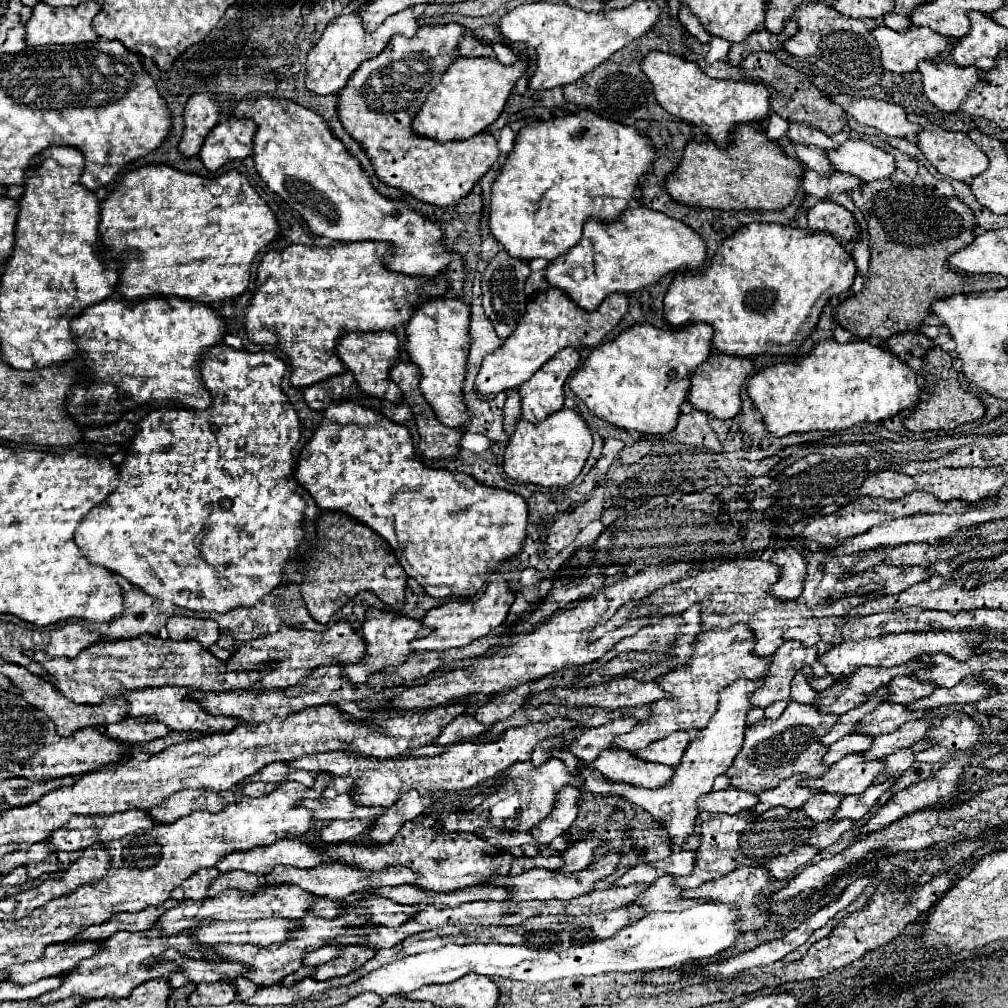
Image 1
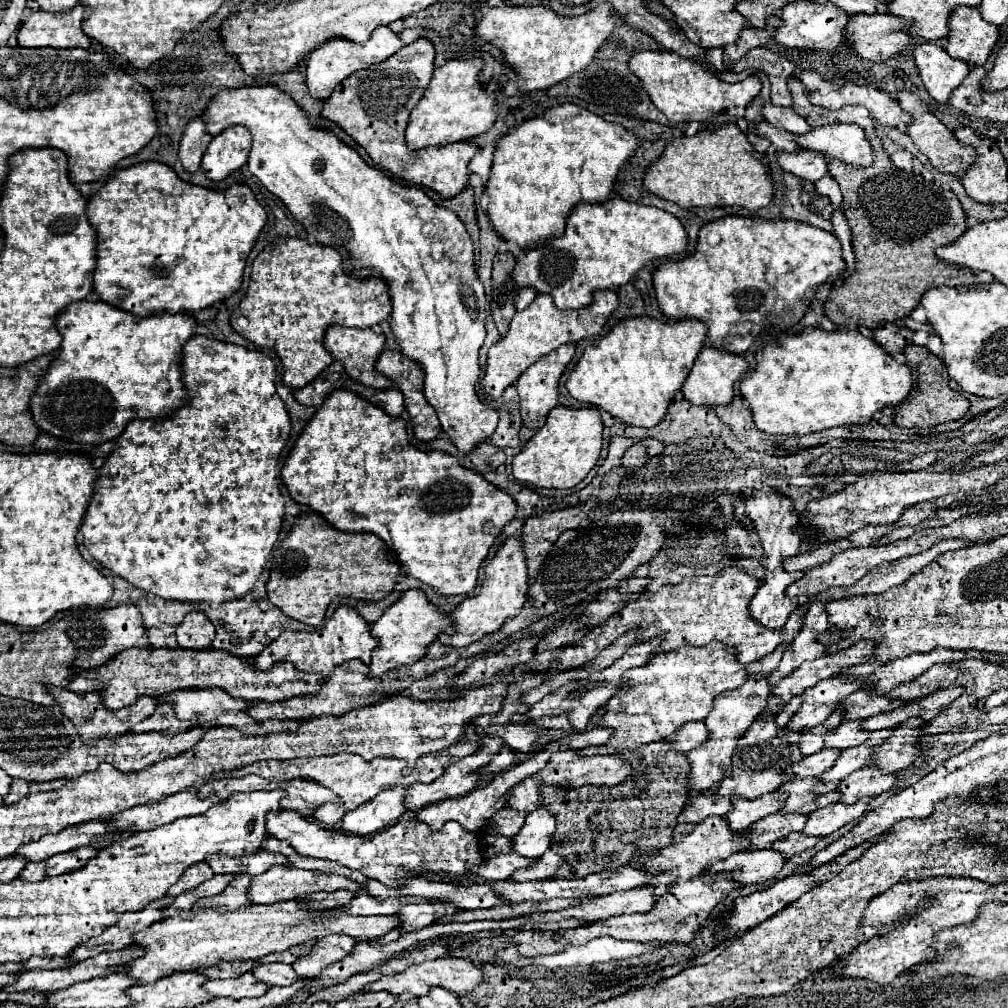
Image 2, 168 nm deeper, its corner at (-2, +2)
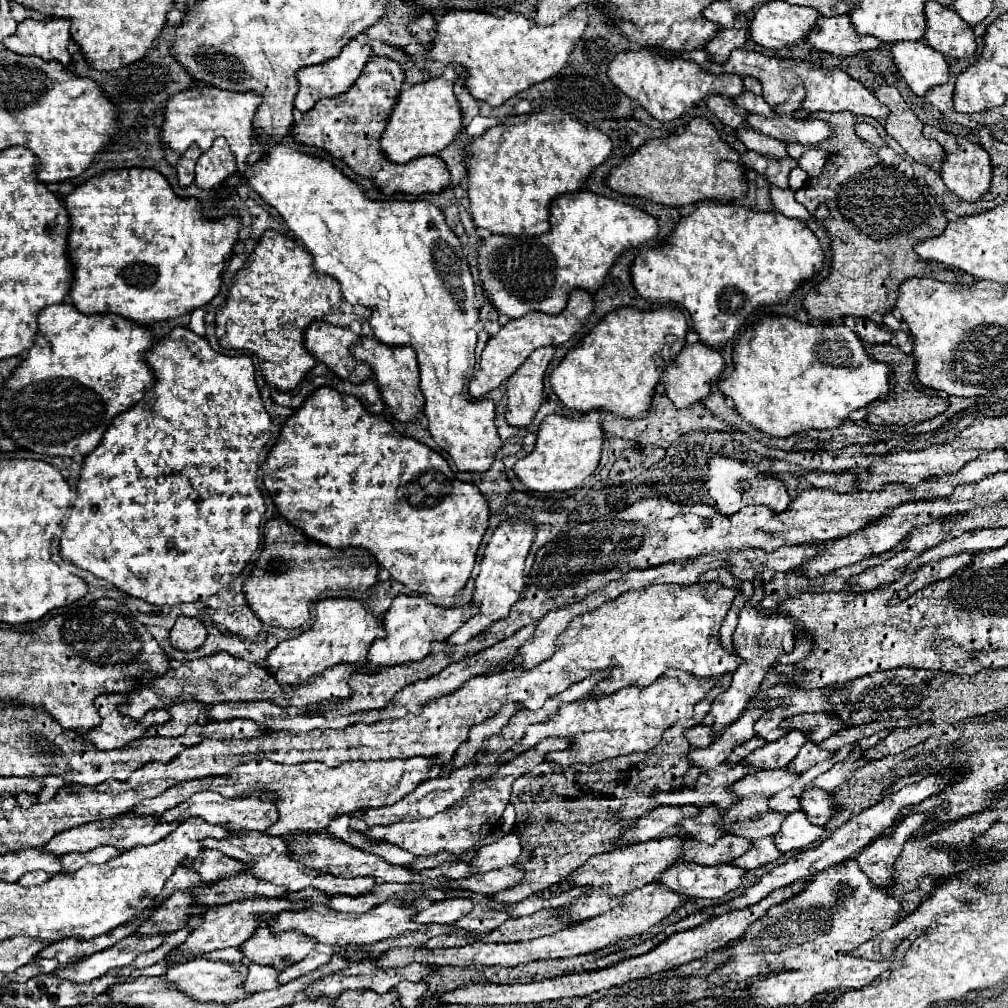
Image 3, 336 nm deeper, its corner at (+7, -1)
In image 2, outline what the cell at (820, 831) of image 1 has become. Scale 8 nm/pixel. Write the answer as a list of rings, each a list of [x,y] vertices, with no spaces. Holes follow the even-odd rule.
[[[791,832],[789,836],[773,842],[771,848],[783,852],[785,856],[793,856],[793,854],[799,854],[799,852],[803,852],[803,850],[813,848],[813,846],[815,846],[817,842],[821,842],[821,840],[823,840],[823,838],[811,838],[811,836],[803,834],[803,832]]]

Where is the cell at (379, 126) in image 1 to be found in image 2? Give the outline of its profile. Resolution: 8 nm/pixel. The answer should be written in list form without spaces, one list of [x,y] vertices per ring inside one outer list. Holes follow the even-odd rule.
[[[417,38],[409,46],[395,52],[391,58],[387,58],[375,66],[369,66],[367,70],[357,70],[355,74],[351,74],[351,78],[345,78],[333,90],[331,98],[325,100],[321,114],[325,118],[333,120],[335,124],[339,124],[359,146],[363,146],[367,150],[371,160],[377,166],[381,166],[383,170],[387,170],[391,176],[401,178],[411,184],[417,184],[417,186],[431,188],[441,198],[455,198],[459,192],[463,192],[467,188],[469,176],[471,176],[469,162],[481,148],[471,142],[459,142],[459,144],[455,142],[455,144],[433,146],[433,148],[423,148],[423,150],[409,150],[405,144],[405,122],[407,122],[411,110],[415,108],[415,104],[423,98],[423,92],[433,76],[433,70],[435,70],[435,46],[427,38]]]

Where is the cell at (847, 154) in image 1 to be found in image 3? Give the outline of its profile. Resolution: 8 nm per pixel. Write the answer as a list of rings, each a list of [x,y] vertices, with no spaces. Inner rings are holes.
[[[774,111],[774,117],[758,117],[758,115],[748,115],[748,125],[764,135],[770,135],[778,141],[784,143],[802,143],[802,145],[818,145],[830,137],[830,127],[824,121],[814,121],[814,119],[794,119],[792,115],[778,115]]]

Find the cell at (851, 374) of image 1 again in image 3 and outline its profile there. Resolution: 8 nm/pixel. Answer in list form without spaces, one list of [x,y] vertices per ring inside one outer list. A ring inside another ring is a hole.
[[[762,317],[754,335],[740,335],[734,345],[734,371],[718,379],[718,389],[732,399],[736,411],[754,427],[772,437],[790,437],[808,429],[840,427],[844,419],[890,391],[890,369],[872,361],[862,341],[844,323],[800,323],[794,317]]]

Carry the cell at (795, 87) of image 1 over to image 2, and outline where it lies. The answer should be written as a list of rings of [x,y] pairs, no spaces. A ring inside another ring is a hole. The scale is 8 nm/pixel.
[[[791,76],[787,80],[787,86],[789,86],[791,98],[793,98],[791,110],[795,110],[799,116],[803,116],[812,128],[834,122],[857,124],[865,130],[865,134],[871,140],[873,150],[875,150],[875,162],[869,168],[855,168],[855,166],[849,166],[849,164],[839,162],[835,158],[829,158],[829,172],[837,180],[841,194],[843,194],[843,206],[845,206],[845,214],[847,214],[847,220],[849,220],[849,226],[853,232],[853,250],[855,250],[855,258],[857,258],[853,276],[849,276],[841,286],[835,286],[825,302],[825,314],[827,314],[827,318],[831,318],[831,322],[835,322],[837,326],[843,326],[843,328],[853,328],[853,330],[861,328],[861,326],[867,326],[873,330],[879,326],[879,322],[899,322],[899,320],[907,318],[919,306],[921,296],[929,288],[935,288],[935,286],[977,286],[977,284],[991,284],[995,280],[991,274],[983,274],[983,272],[975,274],[969,268],[959,268],[959,266],[947,264],[935,256],[935,248],[947,246],[947,244],[955,242],[959,236],[963,236],[963,232],[967,230],[967,222],[965,222],[967,216],[965,216],[959,200],[955,198],[955,194],[949,188],[927,182],[923,176],[917,176],[917,174],[899,174],[893,168],[893,162],[885,156],[881,142],[875,136],[875,124],[863,106],[843,106],[839,110],[827,110],[827,108],[821,108],[821,106],[815,106],[809,102],[807,88],[803,86],[803,82],[799,82],[797,76]]]

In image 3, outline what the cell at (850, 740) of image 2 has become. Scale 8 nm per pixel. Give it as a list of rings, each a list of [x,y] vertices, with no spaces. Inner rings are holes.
[[[806,741],[806,743],[802,745],[798,757],[796,757],[794,761],[790,761],[790,765],[788,765],[786,769],[800,775],[800,773],[804,773],[806,769],[814,767],[814,765],[820,763],[820,761],[826,761],[826,757],[832,757],[832,755],[834,755],[834,753],[830,753],[830,751],[826,751],[826,749],[820,749],[816,743]]]

